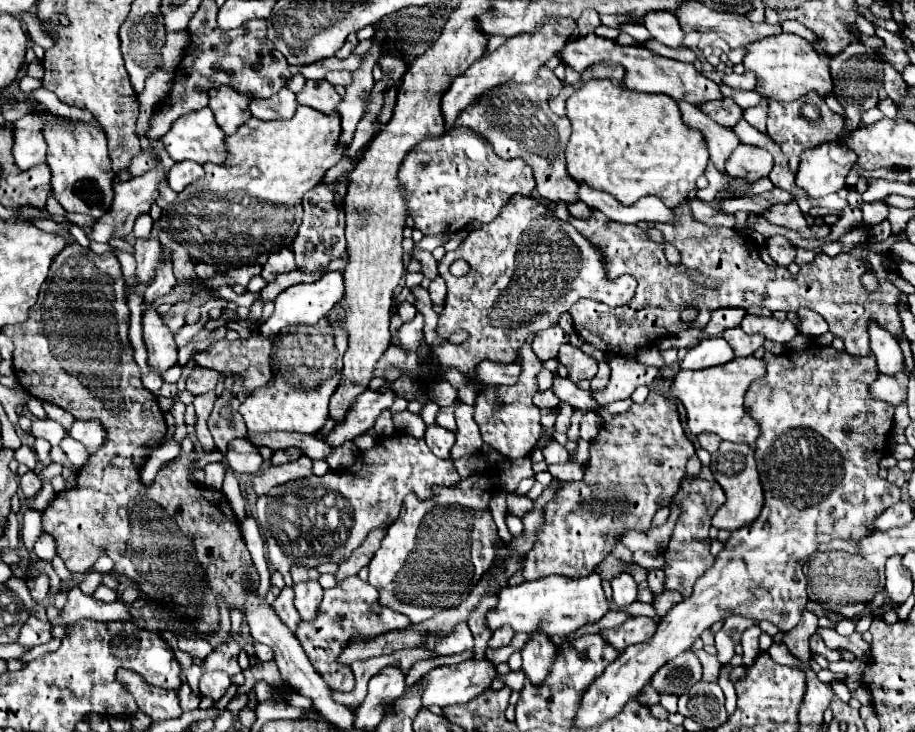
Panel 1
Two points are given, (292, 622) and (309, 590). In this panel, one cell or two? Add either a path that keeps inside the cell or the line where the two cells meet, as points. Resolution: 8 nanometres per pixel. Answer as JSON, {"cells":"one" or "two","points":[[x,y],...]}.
{"cells":"two","points":[[293,587],[295,593],[293,602],[296,606],[296,609],[298,610],[298,613],[300,614],[301,620]]}

